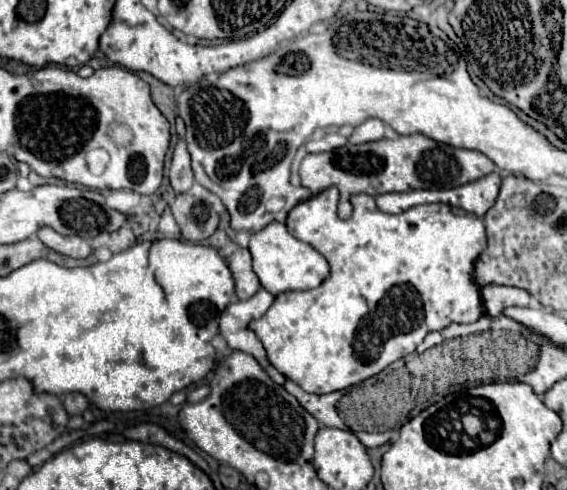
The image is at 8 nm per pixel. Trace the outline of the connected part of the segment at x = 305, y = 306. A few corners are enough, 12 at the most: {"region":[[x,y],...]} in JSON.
{"region":[[332,186],[288,232],[330,276],[250,322],[302,390],[484,316],[484,222]]}

